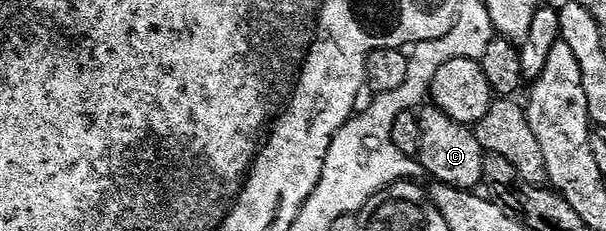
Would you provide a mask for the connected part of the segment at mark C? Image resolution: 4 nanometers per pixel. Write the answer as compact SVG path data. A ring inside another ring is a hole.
M429 103L420 110L421 118L421 151L419 165L434 178L434 182L450 185L466 191L476 190L485 180L483 163L487 156L482 149L476 132L468 125L455 123L455 119L447 116L442 109Z

